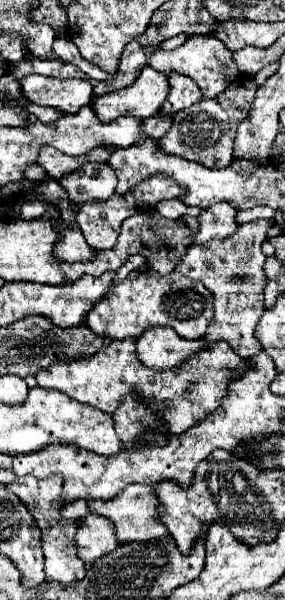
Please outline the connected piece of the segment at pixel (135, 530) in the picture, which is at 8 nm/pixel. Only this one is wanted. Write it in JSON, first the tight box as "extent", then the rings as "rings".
{"extent":[88,484,168,542],"rings":[[[132,484],[126,486],[116,498],[108,500],[108,502],[88,502],[88,508],[108,520],[112,520],[116,526],[116,538],[118,542],[134,542],[134,540],[156,540],[160,536],[164,536],[168,530],[166,526],[158,520],[156,514],[156,496],[152,492],[150,486],[144,484]]]}

